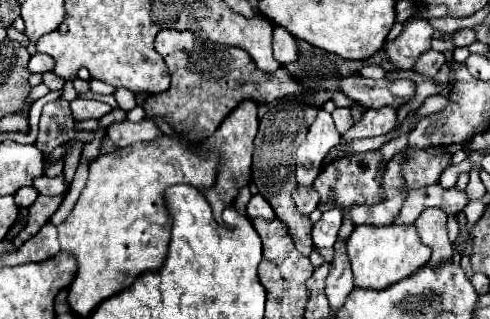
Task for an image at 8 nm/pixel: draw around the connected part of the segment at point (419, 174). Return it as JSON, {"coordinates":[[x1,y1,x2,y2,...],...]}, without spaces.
{"coordinates":[[443,148,411,150,409,156,409,162,403,166,403,176,409,190,437,184,441,172,449,164,449,154]]}

